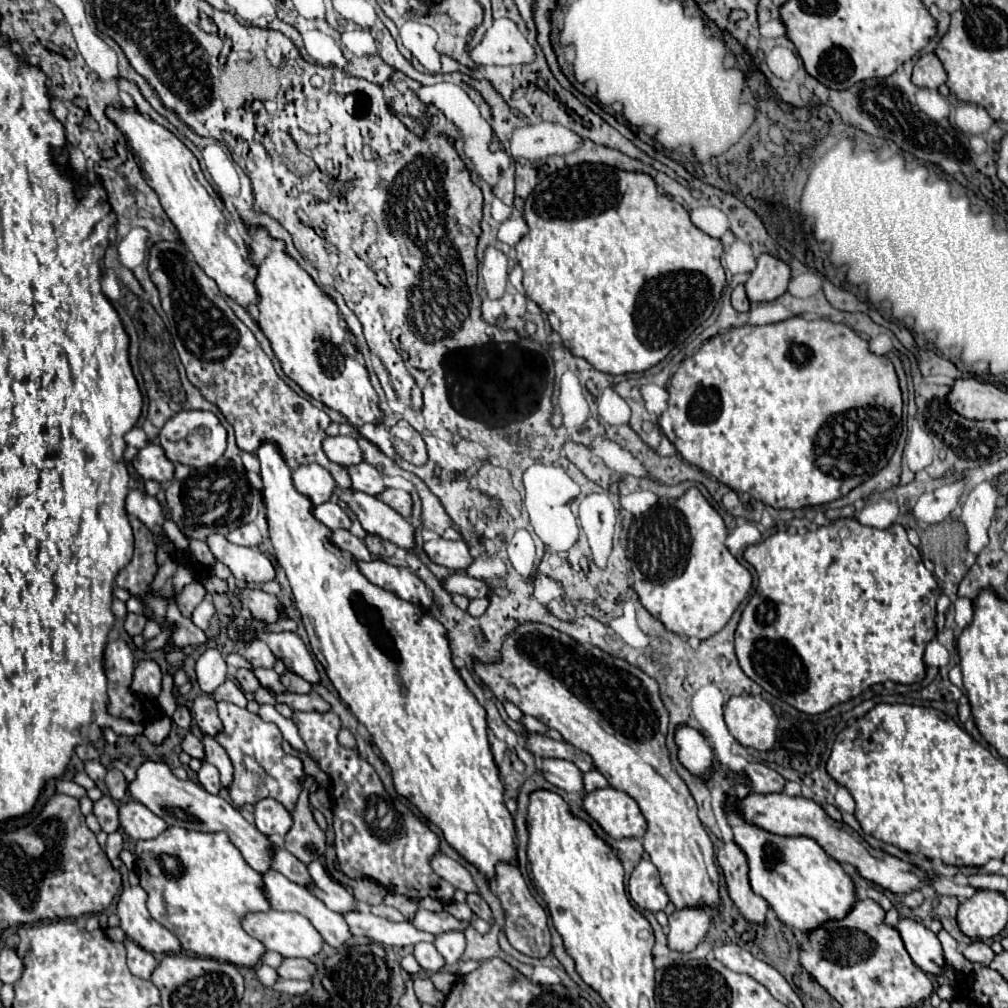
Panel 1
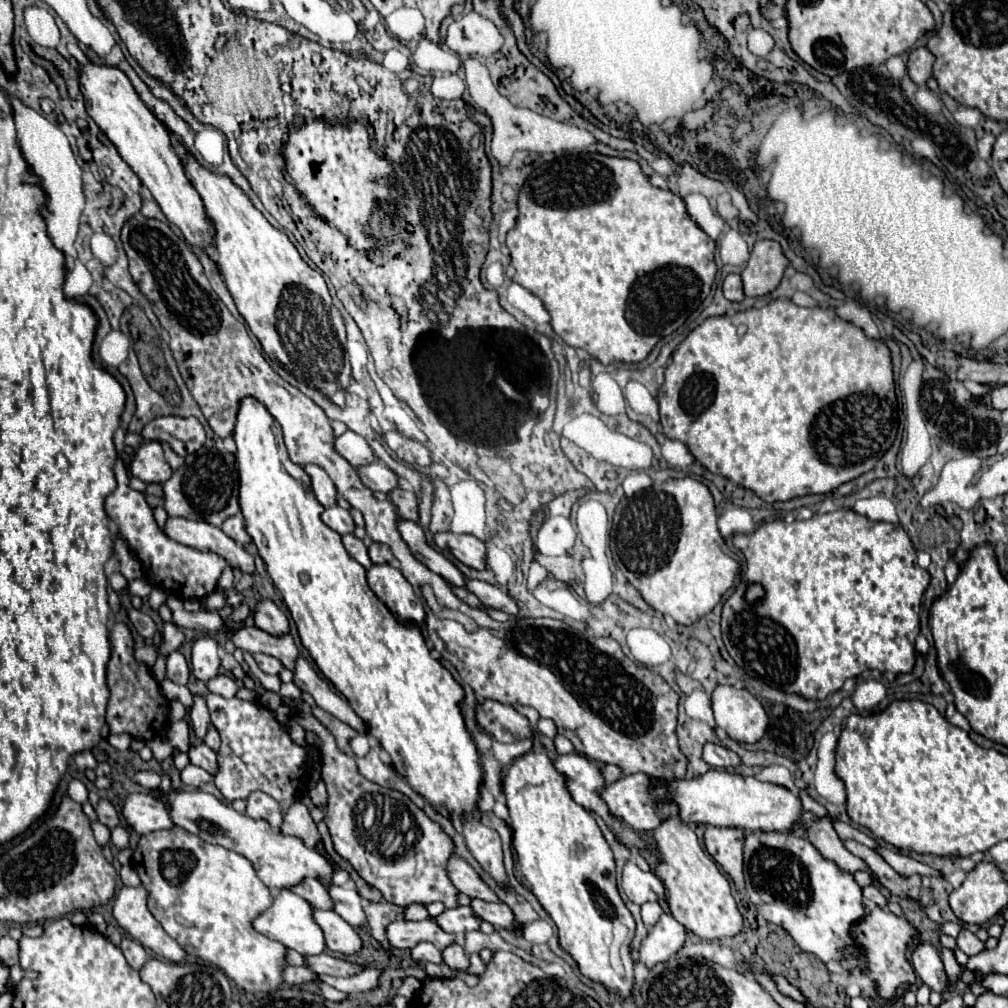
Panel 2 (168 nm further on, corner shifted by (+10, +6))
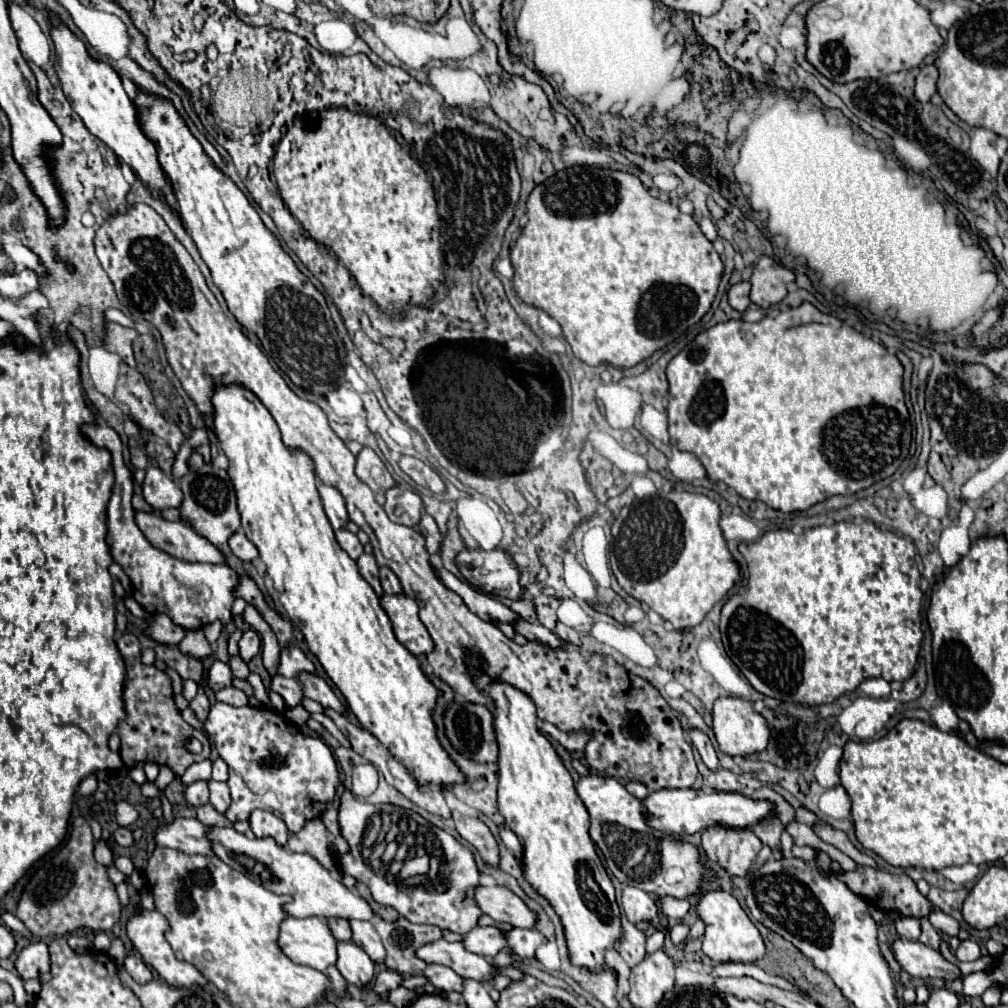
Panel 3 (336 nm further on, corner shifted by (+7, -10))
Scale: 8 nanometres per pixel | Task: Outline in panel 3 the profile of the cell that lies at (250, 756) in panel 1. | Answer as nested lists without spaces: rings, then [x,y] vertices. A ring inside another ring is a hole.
[[[224,702],[210,708],[204,730],[230,768],[232,804],[226,810],[228,820],[248,820],[252,810],[260,808],[282,818],[290,832],[298,832],[304,822],[320,816],[330,806],[338,786],[338,770],[332,750],[320,736],[302,734],[270,708],[234,708]]]

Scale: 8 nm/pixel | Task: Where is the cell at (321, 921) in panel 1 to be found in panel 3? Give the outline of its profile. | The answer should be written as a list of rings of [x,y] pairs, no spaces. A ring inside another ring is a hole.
[[[338,942],[336,968],[354,986],[368,986],[374,978],[374,962],[354,942]]]

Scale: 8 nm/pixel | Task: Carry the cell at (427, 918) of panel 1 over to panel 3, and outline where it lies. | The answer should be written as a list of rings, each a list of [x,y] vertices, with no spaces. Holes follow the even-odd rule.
[[[476,926],[472,928],[468,934],[462,936],[462,944],[468,952],[480,954],[488,960],[492,960],[500,950],[508,952],[506,944],[504,944],[504,934],[496,928],[496,926]]]

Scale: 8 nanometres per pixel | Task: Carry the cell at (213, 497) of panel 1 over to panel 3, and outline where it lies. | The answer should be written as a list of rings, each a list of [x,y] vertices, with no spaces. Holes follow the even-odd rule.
[[[202,466],[196,472],[188,472],[180,478],[180,490],[184,500],[180,504],[180,518],[190,524],[200,536],[210,540],[214,546],[224,544],[234,532],[240,530],[240,514],[236,508],[236,492],[228,478],[228,472],[216,466]]]

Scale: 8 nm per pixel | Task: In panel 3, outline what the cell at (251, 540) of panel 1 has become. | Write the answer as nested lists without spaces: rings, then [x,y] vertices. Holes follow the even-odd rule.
[[[238,530],[236,534],[230,536],[228,546],[230,546],[230,550],[232,550],[240,560],[244,560],[244,562],[252,562],[252,560],[258,558],[256,546],[246,538],[246,534],[244,534],[242,530]]]

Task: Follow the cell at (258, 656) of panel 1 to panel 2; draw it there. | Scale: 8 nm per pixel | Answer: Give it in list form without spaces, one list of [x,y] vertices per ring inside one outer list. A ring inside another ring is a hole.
[[[255,654],[255,660],[257,660],[257,666],[265,672],[265,674],[279,674],[283,670],[283,664],[273,658],[273,656],[265,656],[265,654]]]

